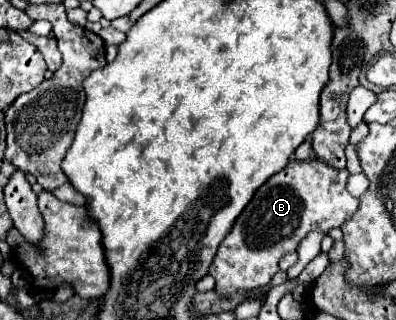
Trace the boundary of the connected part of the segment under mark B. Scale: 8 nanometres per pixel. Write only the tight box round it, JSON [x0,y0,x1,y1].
[210,158,358,296]

